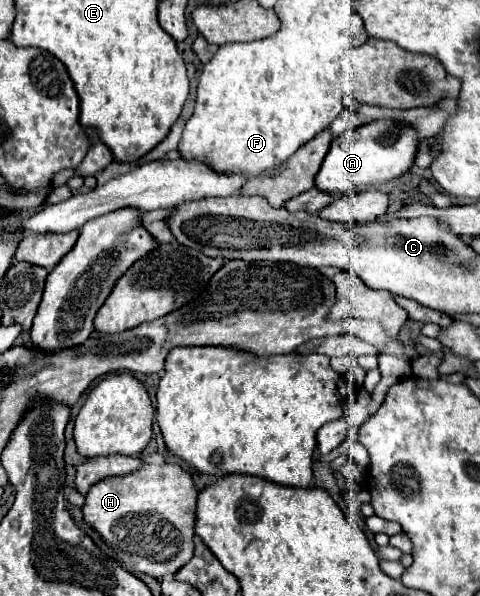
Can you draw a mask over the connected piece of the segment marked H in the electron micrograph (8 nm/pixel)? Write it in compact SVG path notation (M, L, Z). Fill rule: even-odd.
M142 465L138 471L124 475L124 477L112 477L98 481L92 485L92 489L86 495L86 503L82 507L84 521L94 527L102 539L112 547L116 553L116 559L120 565L130 567L130 571L146 573L154 579L164 579L164 577L174 577L174 573L186 565L192 559L194 551L194 521L196 521L196 495L198 491L194 489L190 473L186 473L178 465ZM138 519L144 519L142 531L134 531L134 523Z

